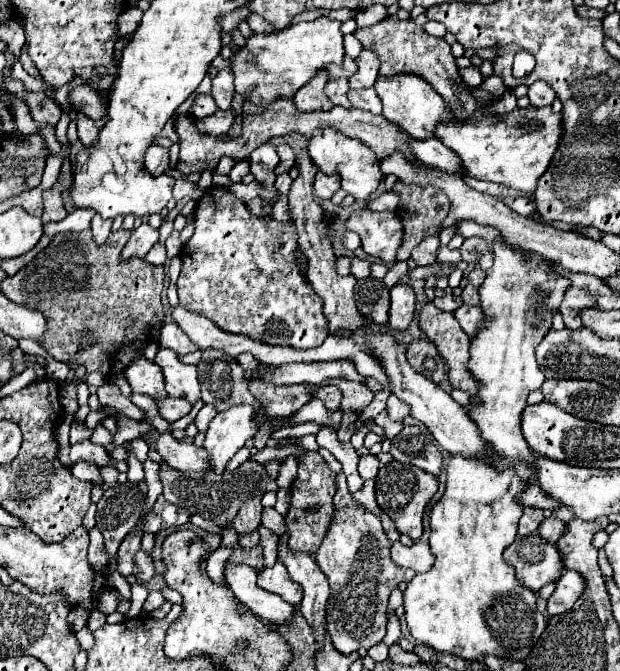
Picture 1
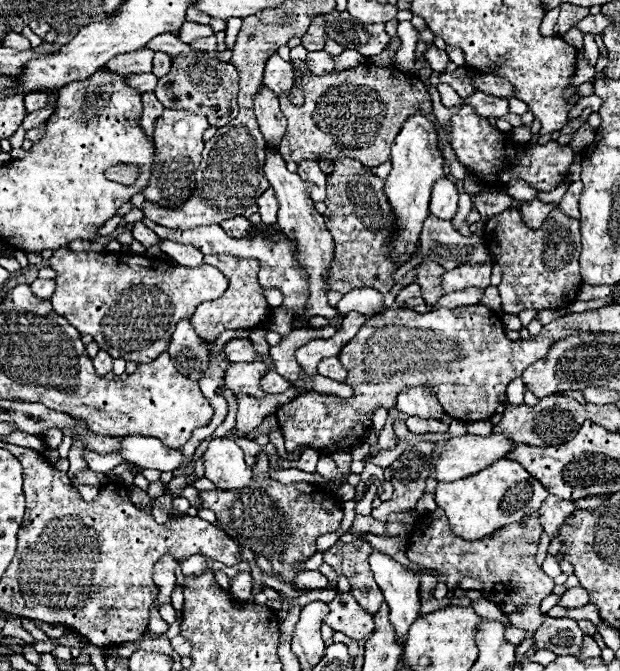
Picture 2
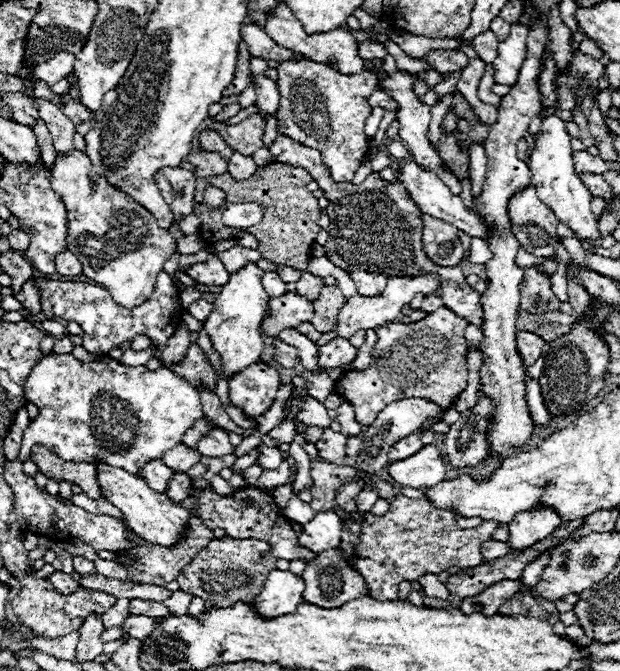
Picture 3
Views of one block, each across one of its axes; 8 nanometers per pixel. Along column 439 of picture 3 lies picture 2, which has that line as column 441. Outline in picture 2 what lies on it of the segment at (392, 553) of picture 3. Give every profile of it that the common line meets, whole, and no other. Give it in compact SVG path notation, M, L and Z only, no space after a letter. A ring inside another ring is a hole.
M436 508L416 522L406 556L410 562L422 568L430 568L430 570L438 570L440 574L446 574L448 586L456 586L462 576L482 580L484 582L482 592L490 594L492 602L496 602L506 614L512 614L520 604L526 606L522 608L520 614L516 614L516 622L512 624L516 628L536 632L546 618L546 614L540 612L540 602L548 594L552 594L554 588L554 580L546 576L536 564L540 534L542 534L542 526L538 522L538 514L528 514L520 522L508 524L482 540L470 542L456 536L448 526L448 518L444 510Z

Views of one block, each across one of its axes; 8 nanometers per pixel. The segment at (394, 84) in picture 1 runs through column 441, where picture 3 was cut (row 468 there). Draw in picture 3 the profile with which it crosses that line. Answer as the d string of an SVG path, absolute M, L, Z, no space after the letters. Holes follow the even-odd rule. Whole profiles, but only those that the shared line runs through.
M96 460L94 464L98 464L98 484L102 488L102 498L106 498L116 508L120 508L120 512L126 516L132 532L136 532L140 538L144 538L152 544L160 544L160 546L172 546L182 536L182 528L188 520L186 508L172 502L164 492L154 492L140 476L134 476L122 468L110 466L102 460Z

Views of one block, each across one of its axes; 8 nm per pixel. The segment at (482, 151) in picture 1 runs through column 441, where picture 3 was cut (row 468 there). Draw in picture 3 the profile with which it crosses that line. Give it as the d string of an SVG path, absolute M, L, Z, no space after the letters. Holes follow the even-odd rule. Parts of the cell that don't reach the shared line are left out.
M50 354L42 358L30 372L24 384L24 400L40 408L40 414L32 420L30 428L24 432L22 456L18 460L26 462L34 444L48 446L54 454L72 462L94 462L104 460L112 466L120 466L132 474L140 474L140 468L176 444L182 442L186 430L190 430L196 420L202 418L202 404L198 390L176 376L168 368L148 370L146 366L126 366L114 358L100 358L94 362L80 362L72 354Z

